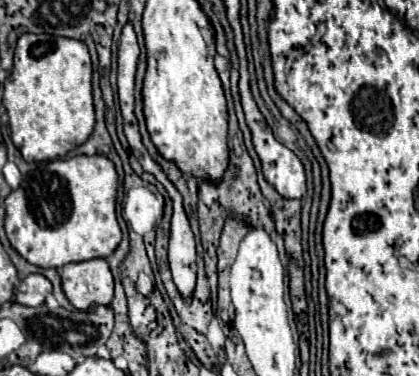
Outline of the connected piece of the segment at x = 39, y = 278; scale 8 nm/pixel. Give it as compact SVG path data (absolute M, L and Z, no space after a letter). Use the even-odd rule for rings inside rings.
M34 273L34 275L28 275L24 281L20 281L18 289L20 289L20 293L16 295L18 303L26 307L40 307L46 295L52 293L52 283L44 275Z

